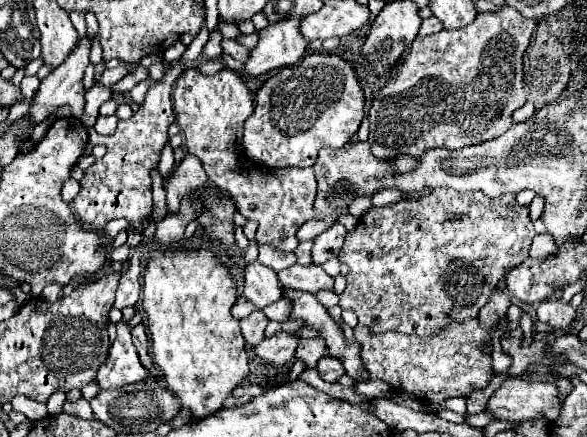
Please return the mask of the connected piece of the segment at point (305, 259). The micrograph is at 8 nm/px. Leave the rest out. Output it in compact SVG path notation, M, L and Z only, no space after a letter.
M301 241L301 243L299 243L299 247L295 249L297 263L301 263L301 265L313 265L313 259L311 259L311 245L313 245L313 241Z

